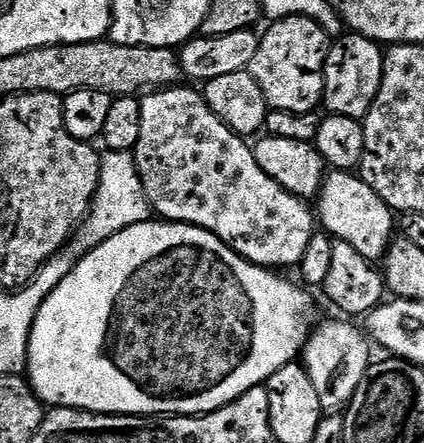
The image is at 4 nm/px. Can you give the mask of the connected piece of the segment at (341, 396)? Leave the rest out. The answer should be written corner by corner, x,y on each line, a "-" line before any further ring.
323,322
320,326
318,323
303,348
301,364
309,372
313,388
317,388
324,415
339,416
346,411
371,366
373,346
368,335
360,327
359,330
351,322

